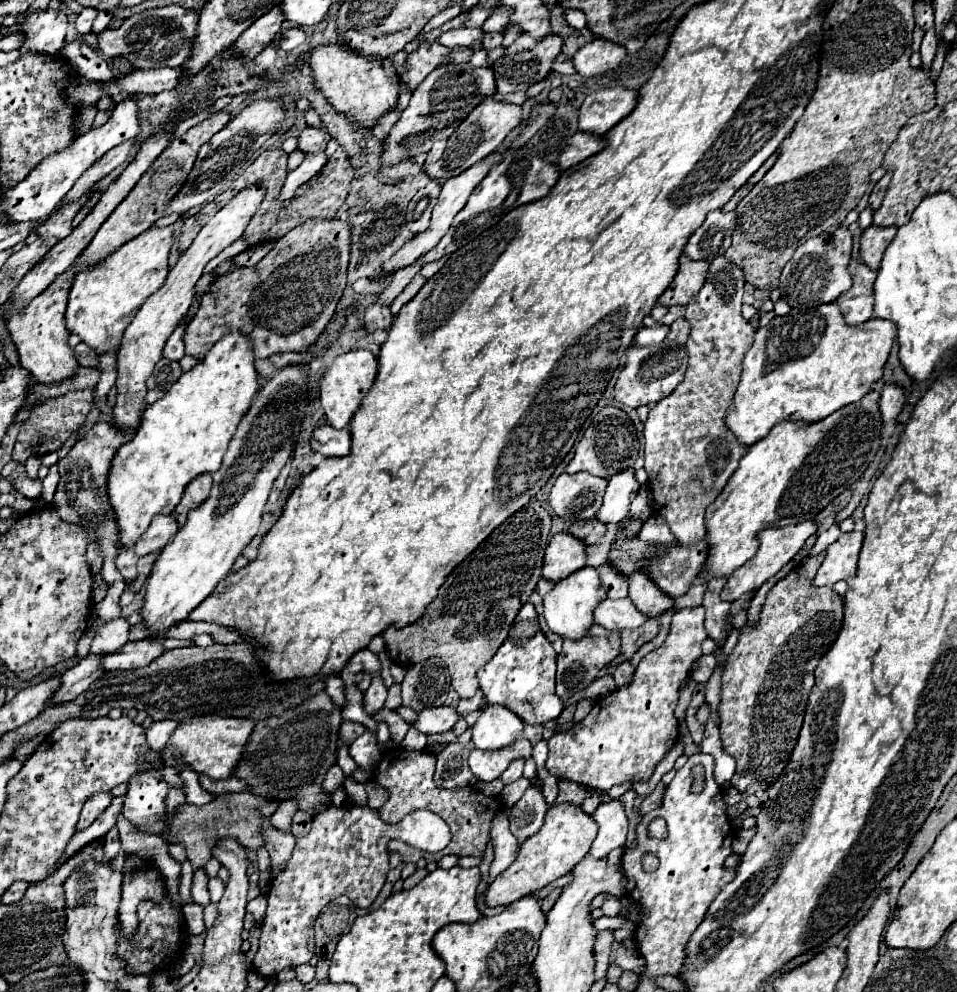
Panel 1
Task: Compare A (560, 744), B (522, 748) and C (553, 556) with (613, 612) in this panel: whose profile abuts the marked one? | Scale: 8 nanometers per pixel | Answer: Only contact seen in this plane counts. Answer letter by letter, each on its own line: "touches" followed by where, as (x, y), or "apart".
A: apart
B: apart
C: apart

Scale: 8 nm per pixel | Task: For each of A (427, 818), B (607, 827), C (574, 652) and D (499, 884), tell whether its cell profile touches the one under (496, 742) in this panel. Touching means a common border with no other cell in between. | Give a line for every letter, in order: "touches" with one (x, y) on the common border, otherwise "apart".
A: apart
B: apart
C: apart
D: apart

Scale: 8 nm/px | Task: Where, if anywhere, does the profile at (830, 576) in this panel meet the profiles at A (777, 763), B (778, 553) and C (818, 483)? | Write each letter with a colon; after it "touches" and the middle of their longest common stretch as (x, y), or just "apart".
A: touches (817, 572)
B: apart
C: apart

